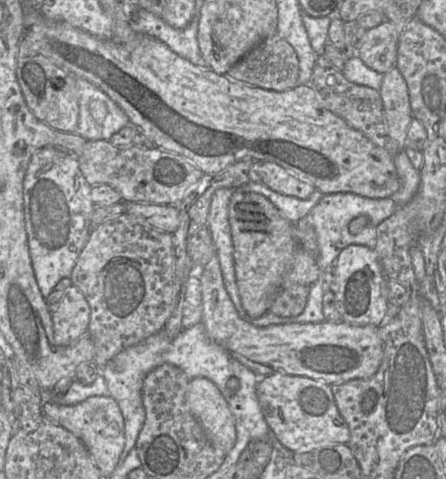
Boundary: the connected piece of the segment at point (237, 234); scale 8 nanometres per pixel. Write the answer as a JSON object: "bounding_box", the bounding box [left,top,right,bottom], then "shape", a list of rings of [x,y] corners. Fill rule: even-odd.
{"bounding_box":[228,189,321,318],"shape":[[[236,189],[228,209],[228,220],[233,243],[234,268],[243,310],[251,318],[265,314],[276,293],[284,283],[312,285],[321,274],[315,258],[300,247],[294,232],[294,223],[287,220],[279,210],[264,196]]]}

